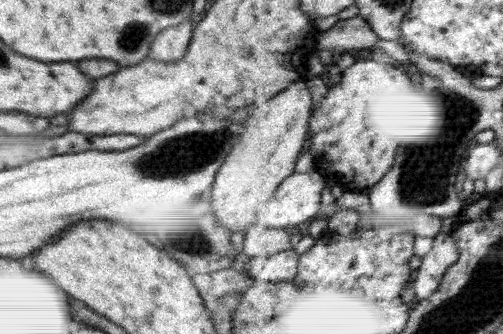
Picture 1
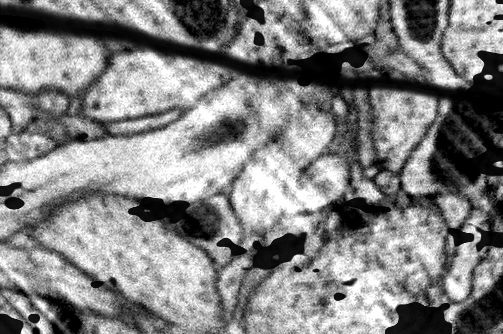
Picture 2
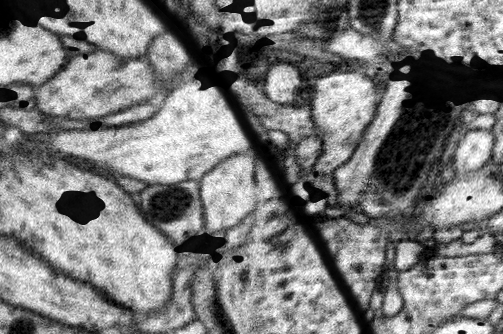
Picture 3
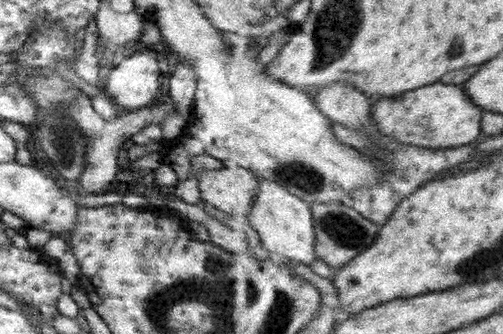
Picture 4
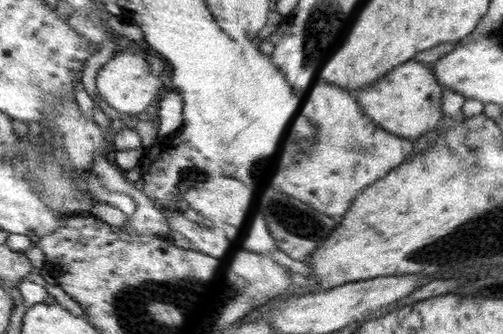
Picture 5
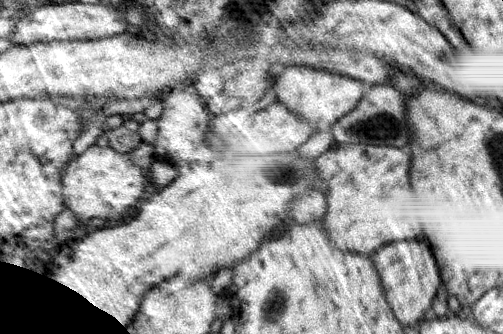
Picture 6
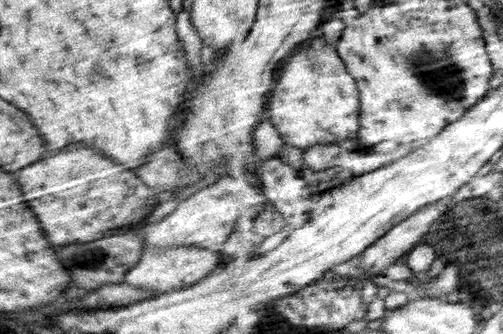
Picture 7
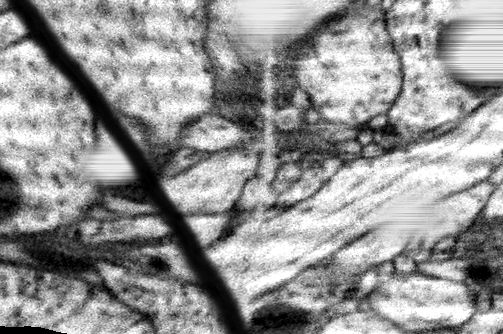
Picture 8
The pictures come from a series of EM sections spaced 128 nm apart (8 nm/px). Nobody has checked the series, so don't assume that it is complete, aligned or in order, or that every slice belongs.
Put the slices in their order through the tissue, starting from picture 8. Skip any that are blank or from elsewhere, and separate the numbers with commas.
8, 7, 6, 5, 4, 3, 2, 1

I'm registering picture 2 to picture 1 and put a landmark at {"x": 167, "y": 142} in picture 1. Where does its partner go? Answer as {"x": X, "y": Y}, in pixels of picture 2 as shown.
{"x": 199, "y": 123}

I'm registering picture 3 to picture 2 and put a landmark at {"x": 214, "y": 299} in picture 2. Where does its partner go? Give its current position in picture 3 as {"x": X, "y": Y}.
{"x": 179, "y": 293}

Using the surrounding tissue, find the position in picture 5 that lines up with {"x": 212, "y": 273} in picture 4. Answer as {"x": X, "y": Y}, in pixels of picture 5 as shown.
{"x": 194, "y": 277}

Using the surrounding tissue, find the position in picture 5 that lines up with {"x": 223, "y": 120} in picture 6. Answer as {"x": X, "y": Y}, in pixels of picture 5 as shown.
{"x": 197, "y": 199}

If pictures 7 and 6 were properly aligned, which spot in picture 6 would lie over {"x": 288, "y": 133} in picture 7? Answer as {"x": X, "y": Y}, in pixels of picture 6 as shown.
{"x": 149, "y": 166}

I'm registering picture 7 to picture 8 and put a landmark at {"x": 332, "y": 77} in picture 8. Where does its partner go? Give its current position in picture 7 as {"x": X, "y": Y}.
{"x": 288, "y": 104}

